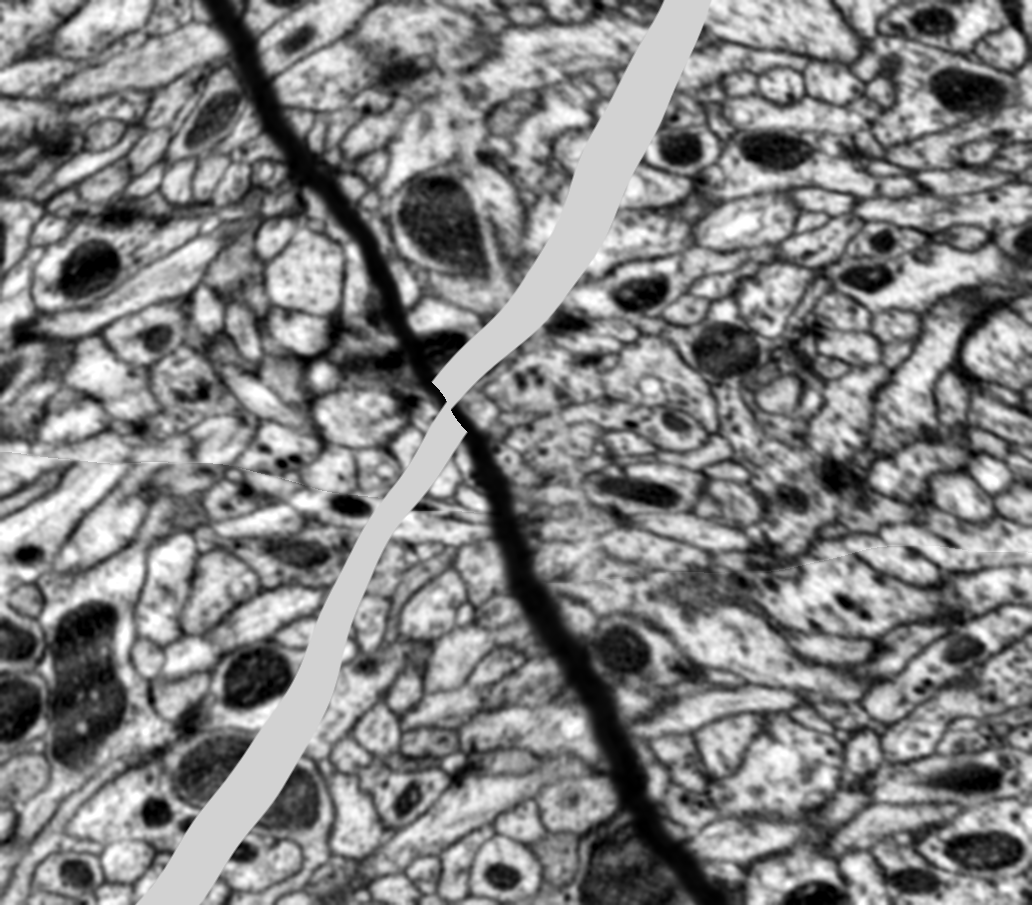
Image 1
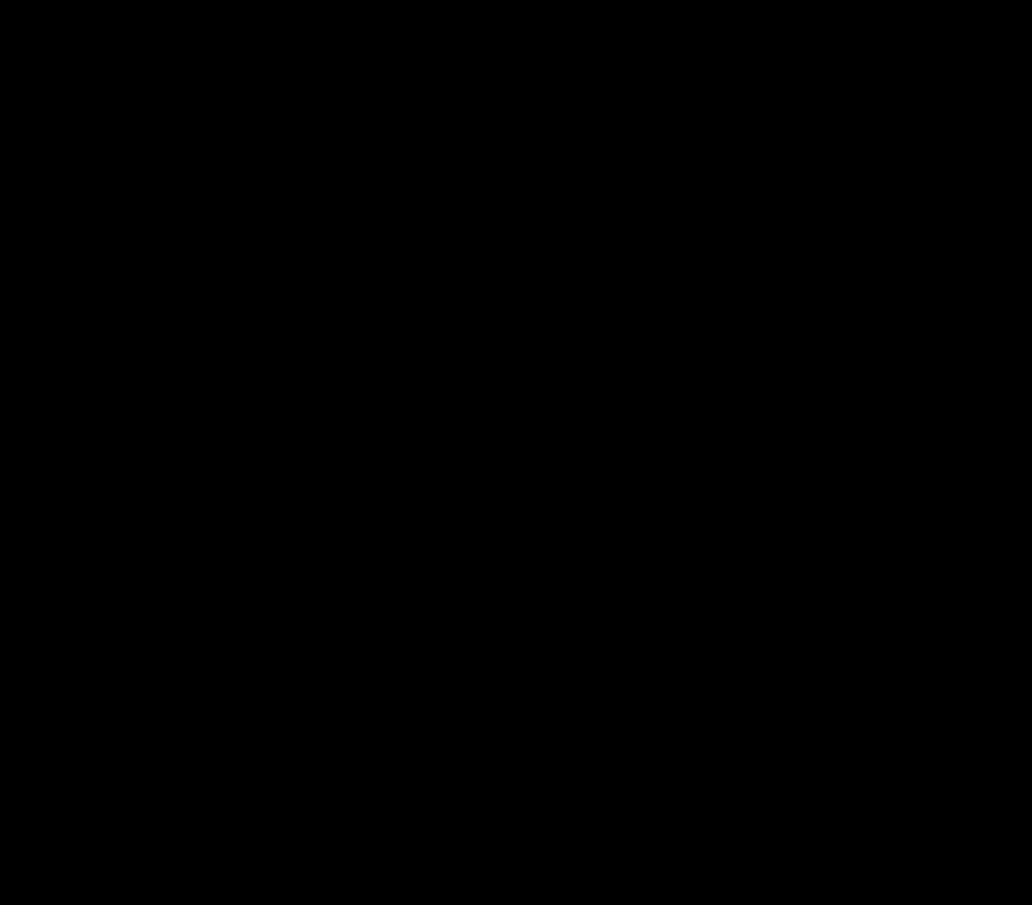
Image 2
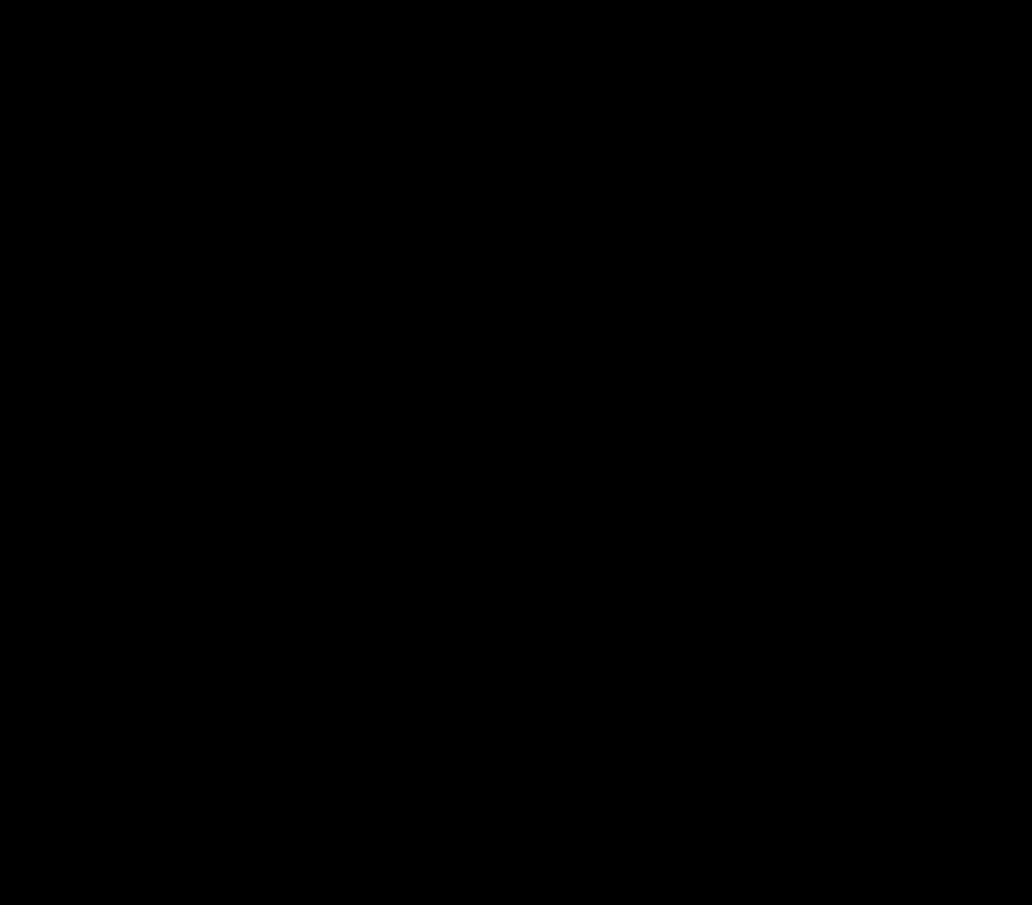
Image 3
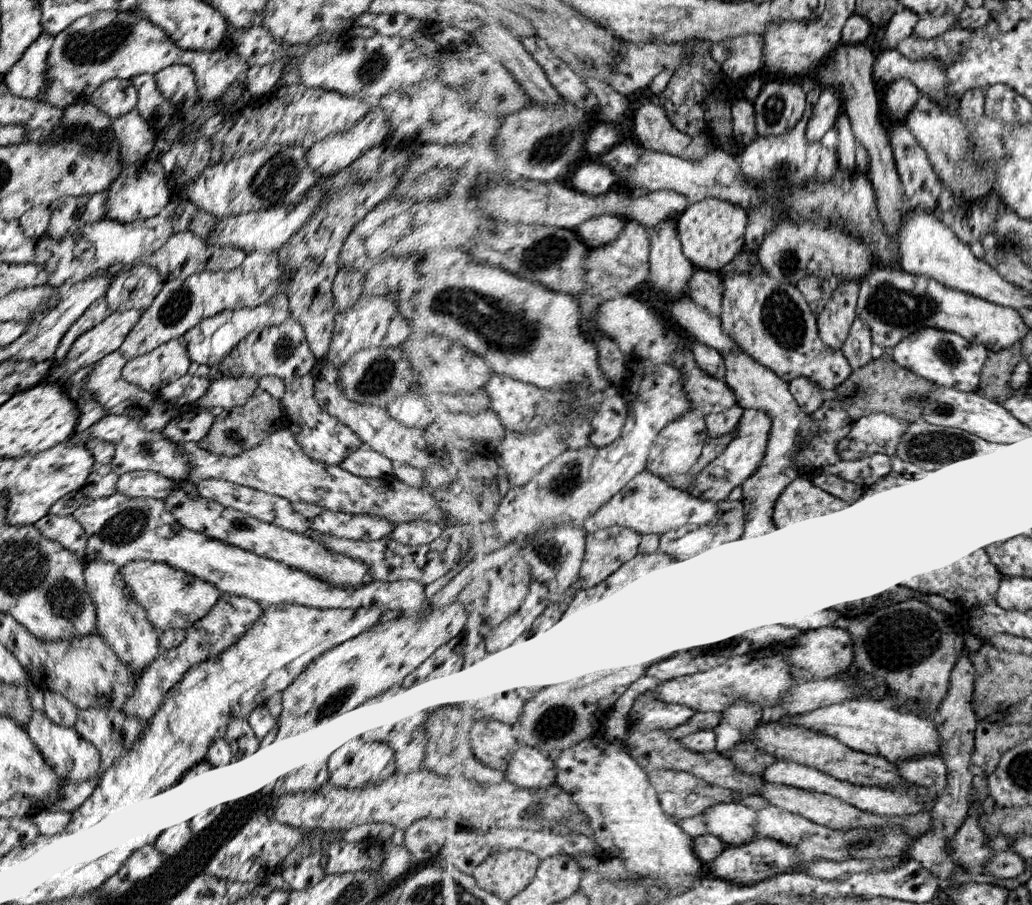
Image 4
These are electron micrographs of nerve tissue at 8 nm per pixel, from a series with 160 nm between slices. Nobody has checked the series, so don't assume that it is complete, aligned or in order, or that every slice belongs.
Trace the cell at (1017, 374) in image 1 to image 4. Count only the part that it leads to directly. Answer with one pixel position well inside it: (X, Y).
(32, 421)

